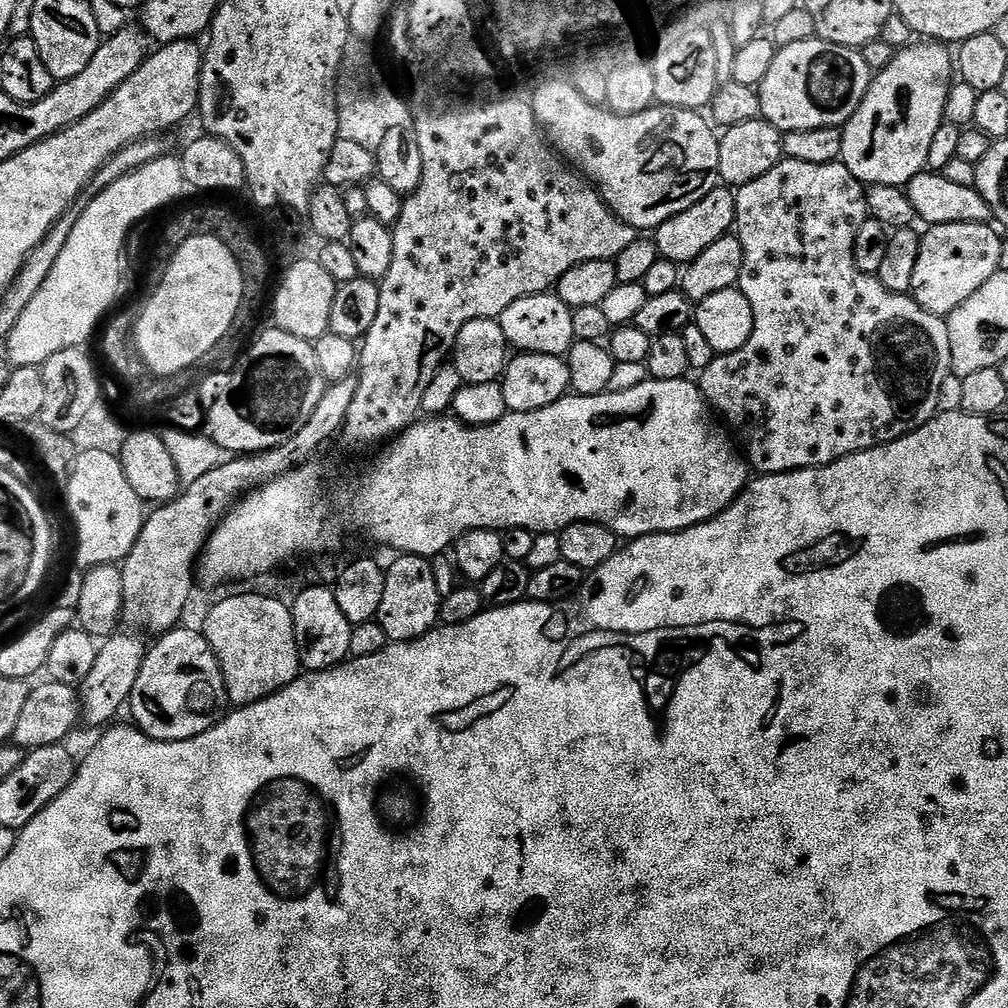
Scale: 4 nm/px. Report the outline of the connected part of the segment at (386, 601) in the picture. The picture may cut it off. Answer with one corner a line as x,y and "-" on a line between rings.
400,554
395,557
392,565
387,565
384,577
386,591
382,594
382,606
378,606
375,623
386,630
389,641
407,642
417,640
420,636
437,627
440,619
440,604
442,599
438,594
437,583
434,580
434,570
431,559
423,556

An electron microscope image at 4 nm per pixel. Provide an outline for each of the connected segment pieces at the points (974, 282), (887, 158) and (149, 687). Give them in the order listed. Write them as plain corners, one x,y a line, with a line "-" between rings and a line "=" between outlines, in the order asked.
991,223
934,224
927,231
920,242
910,295
922,310
946,318
1000,271
1002,236
=
913,42
907,48
899,49
890,64
873,75
872,84
866,90
866,98
858,106
858,110
850,117
846,125
846,163
850,174
854,174
854,178
858,178
861,184
865,186
881,184
882,186
898,188
908,185
919,172
925,171
928,168
930,142
934,142
934,134
938,134
938,126
945,123
946,98
950,94
954,83
954,56
951,51
948,53
944,48
947,47
940,42
=
184,627
163,633
160,641
145,651
138,682
134,682
130,712
132,708
135,727
155,740
194,738
213,728
226,708
228,692
214,650
203,631

